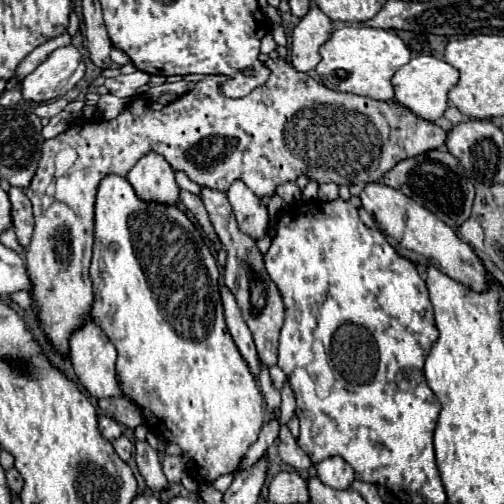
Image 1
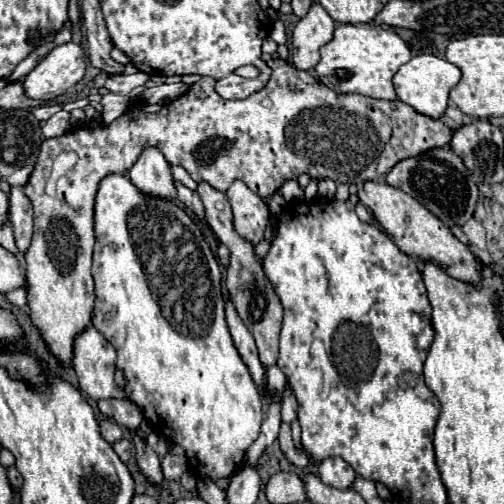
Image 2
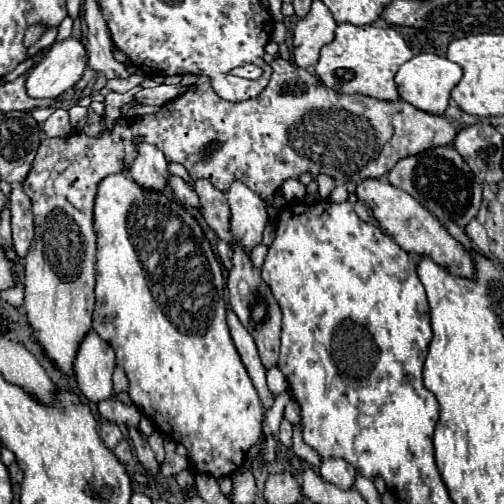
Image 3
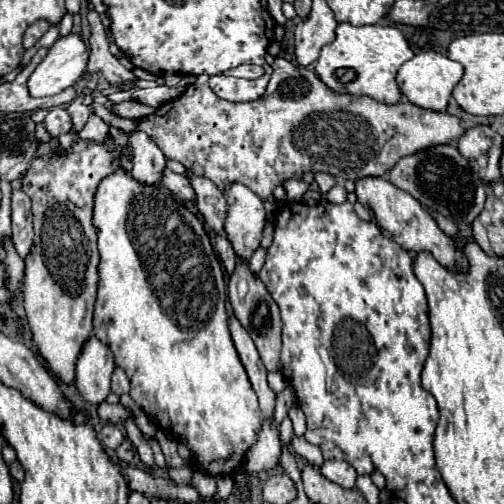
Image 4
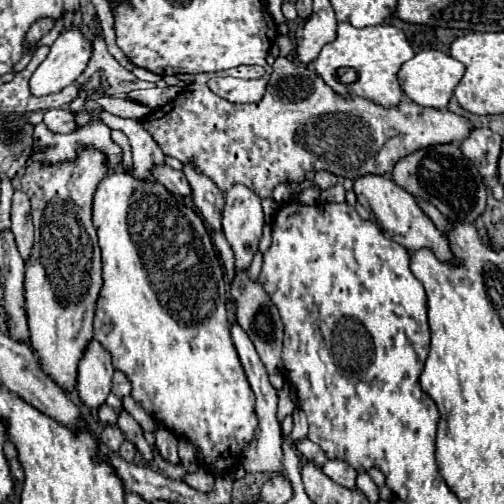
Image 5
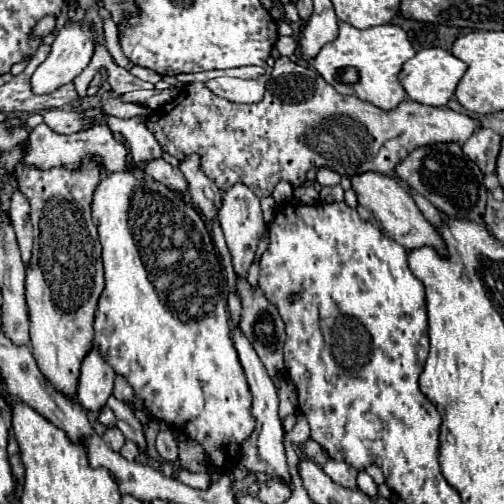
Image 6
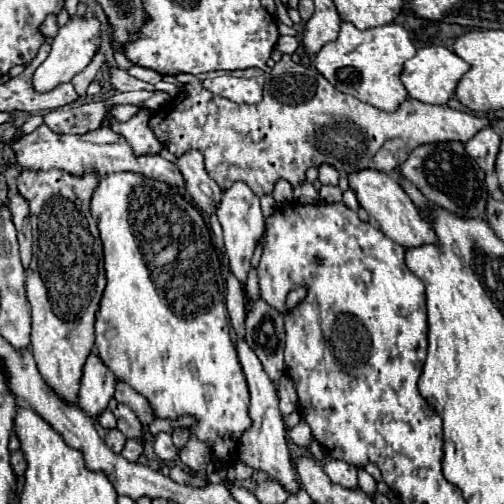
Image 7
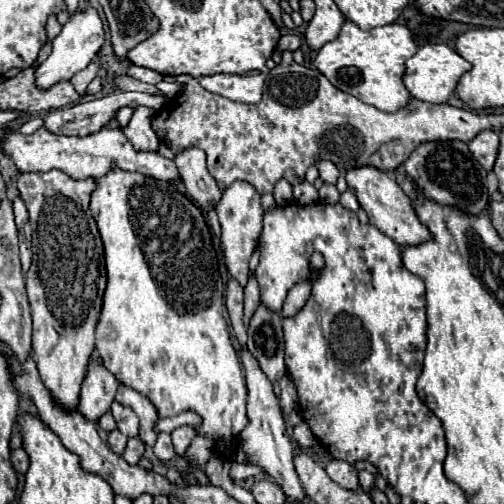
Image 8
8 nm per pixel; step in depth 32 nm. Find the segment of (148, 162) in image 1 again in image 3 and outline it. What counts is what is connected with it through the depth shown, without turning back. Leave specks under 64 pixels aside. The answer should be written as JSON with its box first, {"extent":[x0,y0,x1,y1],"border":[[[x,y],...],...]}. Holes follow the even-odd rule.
{"extent":[130,140,170,192],"border":[[[138,140],[136,146],[138,146],[138,156],[130,168],[132,180],[136,180],[140,188],[152,188],[154,192],[170,190],[168,188],[170,172],[164,154],[156,146],[146,144],[142,140]]]}

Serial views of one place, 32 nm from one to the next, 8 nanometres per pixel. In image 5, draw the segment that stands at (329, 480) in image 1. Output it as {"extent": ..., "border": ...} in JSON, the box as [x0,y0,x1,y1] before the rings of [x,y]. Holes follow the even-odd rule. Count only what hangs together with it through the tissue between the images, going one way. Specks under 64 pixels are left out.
{"extent":[322,460,358,488],"border":[[[328,460],[324,466],[322,466],[322,472],[334,480],[336,484],[344,486],[344,488],[356,488],[356,476],[358,472],[348,464],[348,462],[342,462],[342,460]]]}

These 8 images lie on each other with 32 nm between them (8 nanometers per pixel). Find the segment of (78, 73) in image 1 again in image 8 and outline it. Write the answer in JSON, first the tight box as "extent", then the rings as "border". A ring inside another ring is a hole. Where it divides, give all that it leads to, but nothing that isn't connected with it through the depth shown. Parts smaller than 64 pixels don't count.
{"extent":[36,8,104,90],"border":[[[88,8],[84,12],[72,14],[70,20],[62,26],[62,32],[52,40],[50,56],[36,68],[36,86],[40,90],[48,90],[52,84],[60,80],[70,80],[76,72],[84,70],[96,58],[102,44],[104,44],[104,28],[98,12],[94,8]]]}

